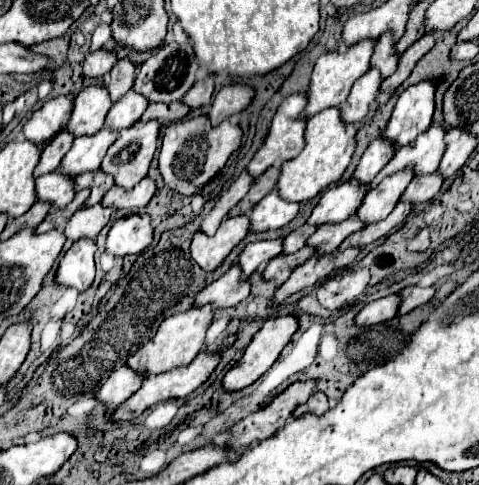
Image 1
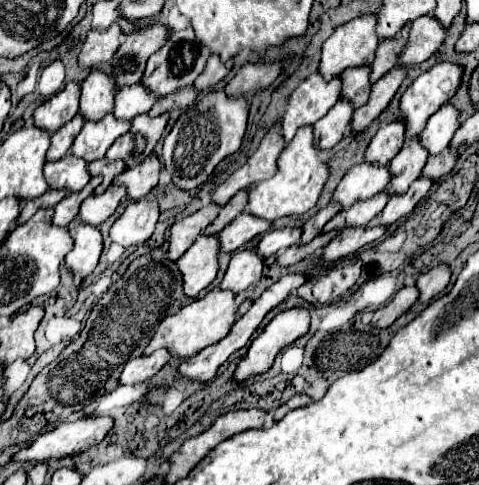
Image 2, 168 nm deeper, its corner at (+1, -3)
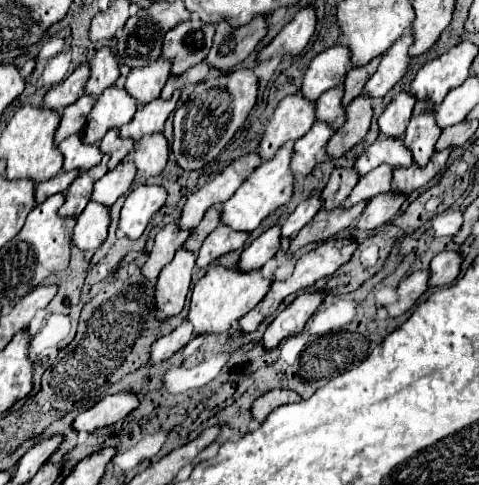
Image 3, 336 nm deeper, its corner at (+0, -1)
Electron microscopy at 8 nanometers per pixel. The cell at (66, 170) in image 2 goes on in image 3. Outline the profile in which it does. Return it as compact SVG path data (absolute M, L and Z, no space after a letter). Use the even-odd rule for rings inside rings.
M70 135L60 145L60 151L64 155L64 171L72 169L90 169L100 163L102 151L98 143L84 143L82 135Z

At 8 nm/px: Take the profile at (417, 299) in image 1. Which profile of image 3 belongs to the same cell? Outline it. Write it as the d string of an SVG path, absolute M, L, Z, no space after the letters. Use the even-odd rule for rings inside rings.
M442 251L430 263L430 285L442 287L450 285L462 267L462 255L458 251Z

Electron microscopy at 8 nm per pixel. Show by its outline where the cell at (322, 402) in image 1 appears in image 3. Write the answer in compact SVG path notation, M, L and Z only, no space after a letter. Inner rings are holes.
M272 389L264 395L260 395L258 399L254 399L252 403L252 417L256 421L264 421L268 417L268 413L280 405L286 405L286 403L298 403L300 401L300 395L294 393L294 391L288 391L288 389Z

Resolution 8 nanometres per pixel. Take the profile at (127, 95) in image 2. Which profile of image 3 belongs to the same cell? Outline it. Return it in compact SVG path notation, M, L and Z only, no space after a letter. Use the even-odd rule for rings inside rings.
M158 57L154 63L130 71L126 79L126 91L130 91L130 95L142 105L160 95L168 77L170 77L170 59Z

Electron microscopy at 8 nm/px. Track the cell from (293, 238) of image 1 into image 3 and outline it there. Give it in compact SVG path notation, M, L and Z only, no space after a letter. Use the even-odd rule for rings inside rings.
M336 167L322 191L324 209L334 209L344 203L344 199L350 195L354 185L358 183L360 175L354 171L354 167Z

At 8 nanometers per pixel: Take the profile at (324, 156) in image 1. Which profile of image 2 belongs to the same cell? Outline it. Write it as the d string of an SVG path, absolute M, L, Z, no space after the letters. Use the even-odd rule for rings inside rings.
M305 125L301 131L295 133L293 141L283 149L281 157L279 157L279 171L257 183L255 187L251 187L249 191L249 203L245 207L247 213L253 213L261 219L279 219L285 215L303 215L305 211L309 211L311 207L315 207L329 175L331 169L325 161L319 159L321 149L317 149L315 145L315 133L313 133L313 125Z

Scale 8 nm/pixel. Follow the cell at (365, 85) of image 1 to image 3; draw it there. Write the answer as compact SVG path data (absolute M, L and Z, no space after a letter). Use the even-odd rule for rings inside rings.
M314 123L314 127L294 143L292 151L292 161L290 161L290 171L292 175L302 175L306 177L314 165L316 165L316 153L324 151L326 141L330 139L332 129L328 123Z

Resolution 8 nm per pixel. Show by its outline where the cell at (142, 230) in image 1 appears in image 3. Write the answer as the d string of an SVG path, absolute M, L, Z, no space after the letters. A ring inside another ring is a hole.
M138 185L134 191L126 197L122 215L120 215L120 231L130 237L138 239L148 221L152 219L154 213L164 205L166 201L166 189L162 185Z

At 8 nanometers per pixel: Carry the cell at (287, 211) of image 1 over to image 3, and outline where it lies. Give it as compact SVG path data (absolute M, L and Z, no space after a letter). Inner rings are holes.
M216 227L202 243L198 255L196 255L196 267L202 269L202 267L208 267L214 259L218 259L220 255L226 255L234 249L242 249L244 241L246 241L248 233L242 233L242 231L234 231L230 227Z

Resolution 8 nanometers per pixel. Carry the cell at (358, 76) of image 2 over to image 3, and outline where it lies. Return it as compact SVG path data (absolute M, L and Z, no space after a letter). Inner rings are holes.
M342 85L326 91L314 105L314 113L316 113L316 121L324 121L330 123L332 131L336 131L338 127L342 127L344 123L344 107L342 107Z

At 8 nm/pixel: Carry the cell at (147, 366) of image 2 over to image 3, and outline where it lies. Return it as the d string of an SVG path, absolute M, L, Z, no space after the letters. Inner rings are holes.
M184 319L180 327L176 327L170 335L160 337L152 345L152 349L150 349L150 363L160 363L160 361L172 357L178 349L182 349L190 341L190 337L192 337L192 327Z

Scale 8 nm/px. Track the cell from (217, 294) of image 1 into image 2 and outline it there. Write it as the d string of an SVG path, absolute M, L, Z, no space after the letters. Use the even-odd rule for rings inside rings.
M239 251L231 257L227 273L221 281L221 289L229 289L235 295L245 291L249 285L259 283L263 271L263 259L253 251Z

